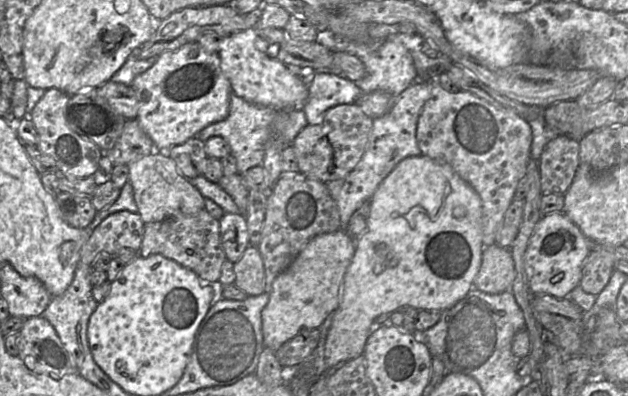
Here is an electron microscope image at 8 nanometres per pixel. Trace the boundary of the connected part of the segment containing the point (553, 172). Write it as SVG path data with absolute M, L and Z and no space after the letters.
M564 135L552 139L538 160L542 194L564 194L570 188L579 164L579 141Z

